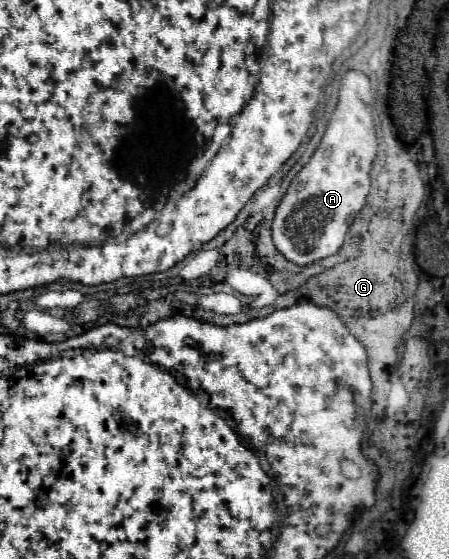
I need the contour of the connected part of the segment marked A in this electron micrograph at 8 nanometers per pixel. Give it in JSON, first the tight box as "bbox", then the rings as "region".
{"bbox":[272,70,378,266],"region":[[[348,70],[340,80],[338,104],[320,146],[310,162],[294,176],[276,208],[272,222],[274,246],[298,266],[308,266],[336,254],[344,244],[346,230],[366,202],[370,190],[370,166],[378,150],[372,102],[374,88],[370,78],[358,70]]]}

